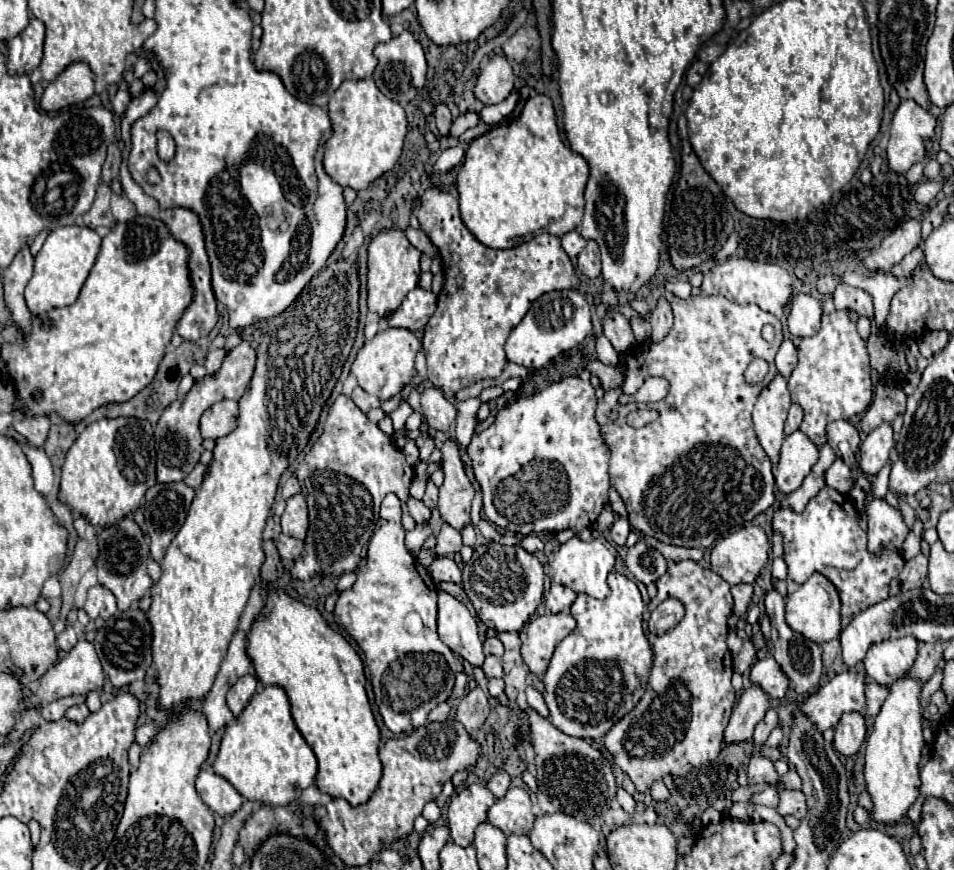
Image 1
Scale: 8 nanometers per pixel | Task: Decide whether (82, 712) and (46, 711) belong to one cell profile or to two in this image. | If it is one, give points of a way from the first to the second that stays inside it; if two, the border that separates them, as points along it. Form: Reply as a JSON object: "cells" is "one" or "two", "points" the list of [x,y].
{"cells":"two","points":[[64,717],[66,711],[69,708],[75,705],[79,705],[81,703],[85,703]]}

